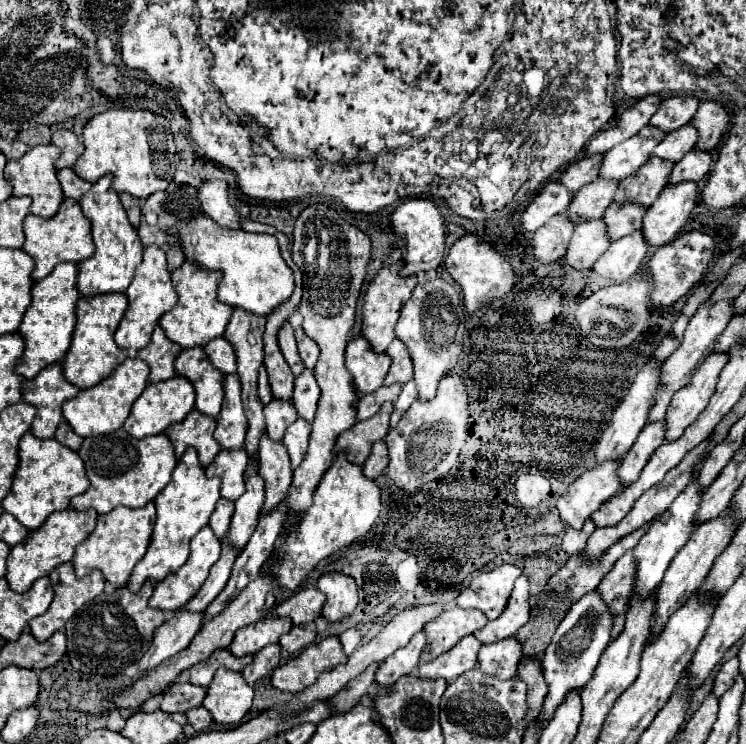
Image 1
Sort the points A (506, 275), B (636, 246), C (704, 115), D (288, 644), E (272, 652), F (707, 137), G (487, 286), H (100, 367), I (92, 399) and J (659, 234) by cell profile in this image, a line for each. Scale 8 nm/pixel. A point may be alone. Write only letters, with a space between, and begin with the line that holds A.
A G
B
C F
D
E
H
I
J

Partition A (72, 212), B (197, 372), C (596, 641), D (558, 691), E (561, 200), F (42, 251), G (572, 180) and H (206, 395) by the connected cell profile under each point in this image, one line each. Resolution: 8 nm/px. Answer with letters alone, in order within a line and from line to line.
A F
B H
C D
E
G

